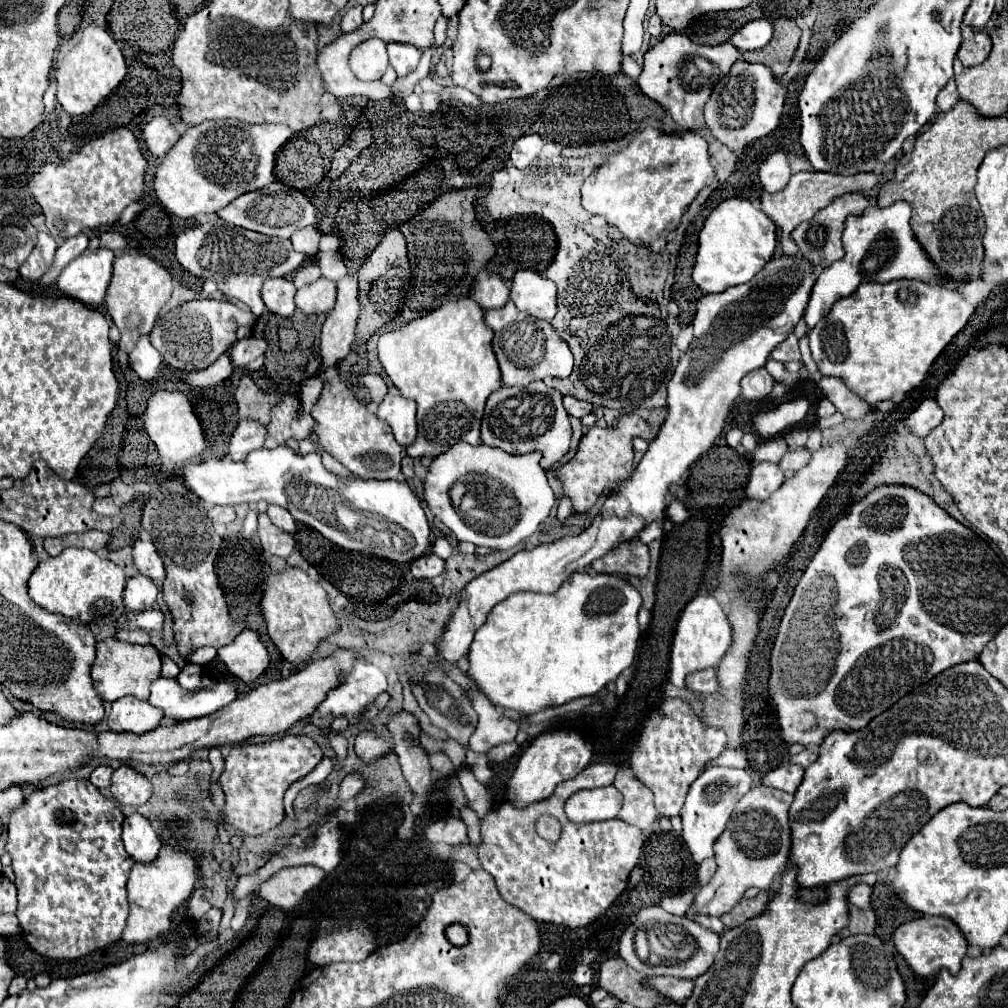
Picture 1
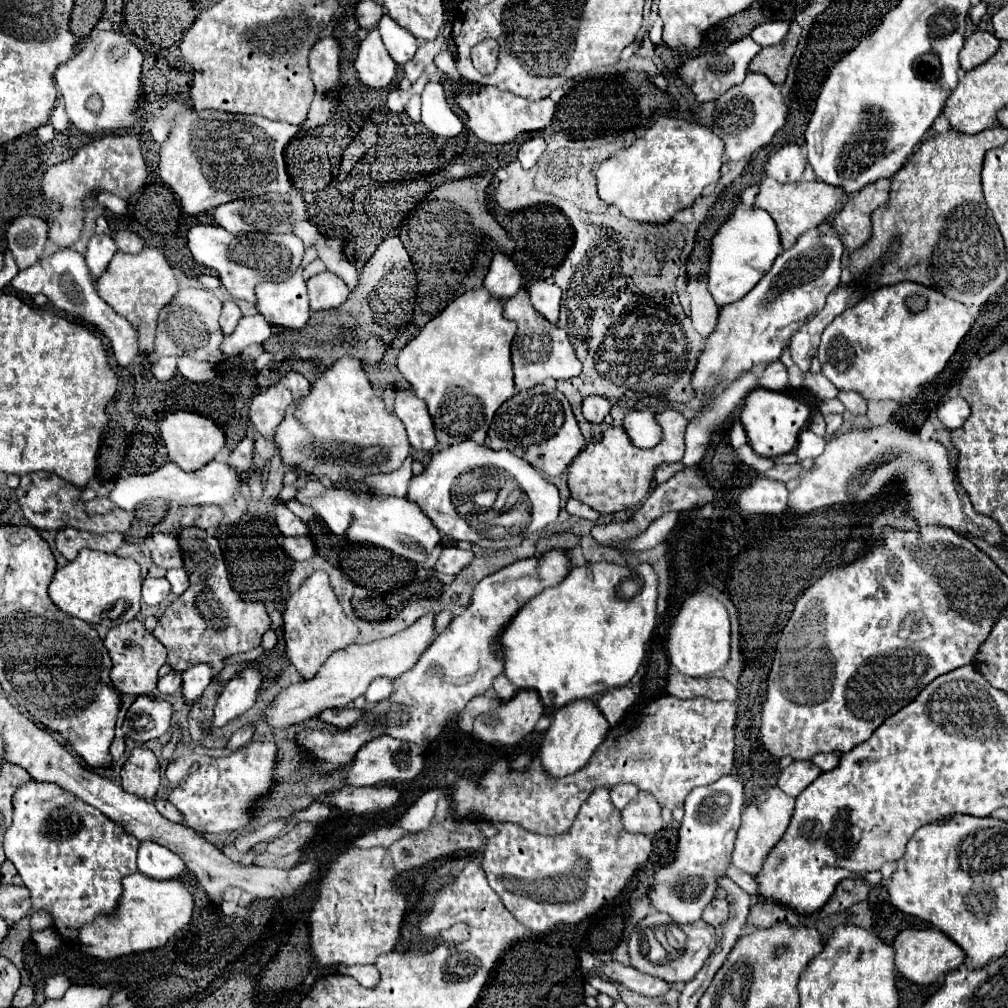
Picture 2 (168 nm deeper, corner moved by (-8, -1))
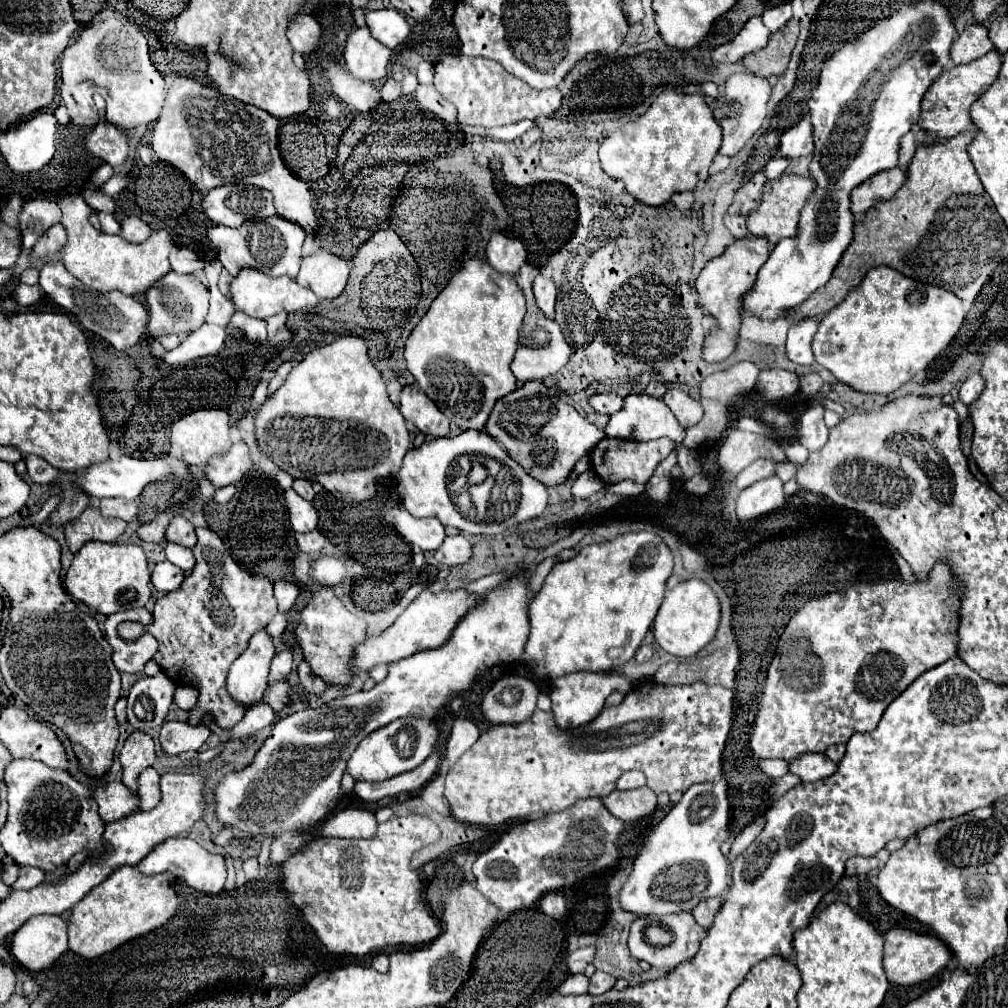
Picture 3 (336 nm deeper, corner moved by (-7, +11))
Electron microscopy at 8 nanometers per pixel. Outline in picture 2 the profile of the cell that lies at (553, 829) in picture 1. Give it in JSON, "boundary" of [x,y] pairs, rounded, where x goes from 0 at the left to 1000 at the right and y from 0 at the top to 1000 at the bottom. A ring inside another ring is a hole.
{"boundary":[[[659,688],[657,692],[645,694],[635,709],[630,709],[609,720],[579,764],[567,770],[548,776],[538,764],[536,754],[530,752],[520,762],[502,764],[498,758],[490,758],[476,776],[454,774],[448,786],[452,812],[482,812],[490,815],[506,813],[518,817],[526,825],[554,829],[567,819],[575,798],[583,792],[587,782],[607,782],[609,778],[627,776],[635,784],[653,792],[657,802],[669,804],[677,802],[687,782],[706,778],[726,764],[730,716],[728,696],[706,696],[700,692],[675,694]]]}

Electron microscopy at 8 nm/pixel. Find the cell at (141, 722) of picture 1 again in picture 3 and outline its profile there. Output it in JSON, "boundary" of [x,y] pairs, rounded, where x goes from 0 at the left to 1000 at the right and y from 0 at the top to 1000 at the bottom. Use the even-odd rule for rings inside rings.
{"boundary":[[[162,667],[154,671],[144,671],[128,687],[128,700],[126,700],[126,714],[134,724],[146,726],[154,720],[160,720],[168,700],[172,696],[174,679]]]}

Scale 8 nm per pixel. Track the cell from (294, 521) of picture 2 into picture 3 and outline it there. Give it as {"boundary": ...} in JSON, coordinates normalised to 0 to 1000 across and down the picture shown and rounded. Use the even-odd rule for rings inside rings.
{"boundary":[[[293,486],[283,488],[285,504],[287,504],[287,516],[293,528],[309,528],[314,524],[314,506],[311,504],[309,498],[301,496]]]}

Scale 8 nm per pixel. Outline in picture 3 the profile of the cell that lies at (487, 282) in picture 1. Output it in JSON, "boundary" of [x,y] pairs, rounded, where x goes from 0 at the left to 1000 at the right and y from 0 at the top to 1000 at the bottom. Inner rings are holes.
{"boundary":[[[489,230],[483,240],[483,258],[489,266],[503,272],[513,272],[523,256],[521,244],[507,234]]]}

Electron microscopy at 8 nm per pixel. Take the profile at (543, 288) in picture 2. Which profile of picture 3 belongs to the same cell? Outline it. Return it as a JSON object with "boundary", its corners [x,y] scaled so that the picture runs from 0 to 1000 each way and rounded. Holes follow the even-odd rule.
{"boundary":[[[533,274],[529,278],[529,292],[531,292],[531,300],[533,300],[535,308],[543,315],[549,315],[551,313],[551,294],[553,294],[549,278],[541,276],[541,274]]]}

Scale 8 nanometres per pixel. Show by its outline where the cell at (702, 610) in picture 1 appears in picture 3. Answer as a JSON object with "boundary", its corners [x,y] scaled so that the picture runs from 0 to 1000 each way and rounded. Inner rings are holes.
{"boundary":[[[686,573],[662,585],[660,595],[648,617],[648,629],[652,639],[660,647],[674,653],[682,653],[691,649],[697,641],[701,641],[707,635],[713,621],[713,613],[715,613],[715,607],[713,607],[713,595],[709,587],[697,575]]]}

